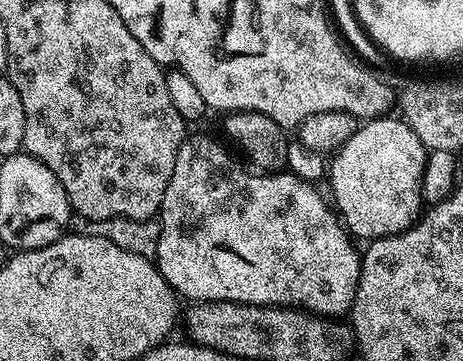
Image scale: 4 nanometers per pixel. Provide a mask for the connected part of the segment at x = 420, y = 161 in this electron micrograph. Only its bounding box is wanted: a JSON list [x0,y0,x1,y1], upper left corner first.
[328,118,428,242]

